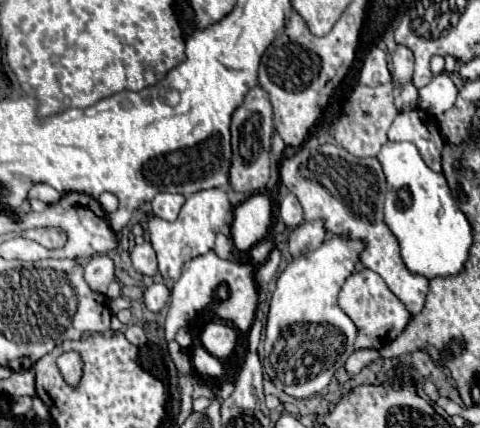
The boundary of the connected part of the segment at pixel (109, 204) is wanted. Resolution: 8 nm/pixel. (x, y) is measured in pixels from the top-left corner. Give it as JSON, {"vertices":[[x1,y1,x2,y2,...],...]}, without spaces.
{"vertices":[[102,194,100,198,98,198,98,202,100,202,100,206,102,206,102,210,106,212,106,214,110,214,110,212,116,212,118,210,118,200,114,194]]}

